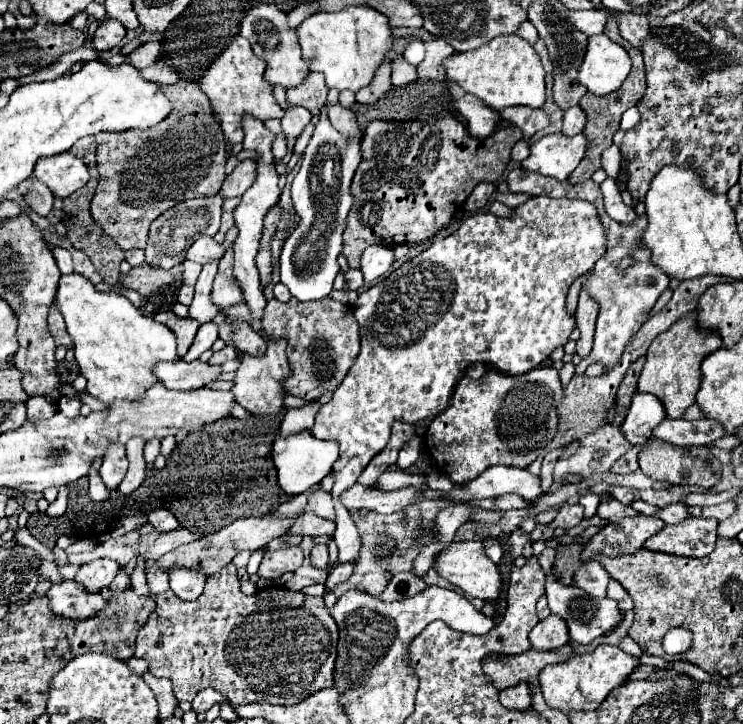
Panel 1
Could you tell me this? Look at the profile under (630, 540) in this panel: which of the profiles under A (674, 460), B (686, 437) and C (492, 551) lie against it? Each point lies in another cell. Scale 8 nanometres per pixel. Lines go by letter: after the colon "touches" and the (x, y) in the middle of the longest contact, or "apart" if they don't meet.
A: apart
B: apart
C: apart

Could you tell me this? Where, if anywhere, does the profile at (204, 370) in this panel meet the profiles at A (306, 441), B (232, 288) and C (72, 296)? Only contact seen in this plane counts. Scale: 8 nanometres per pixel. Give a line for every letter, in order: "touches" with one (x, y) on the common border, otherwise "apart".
A: apart
B: apart
C: touches (160, 362)

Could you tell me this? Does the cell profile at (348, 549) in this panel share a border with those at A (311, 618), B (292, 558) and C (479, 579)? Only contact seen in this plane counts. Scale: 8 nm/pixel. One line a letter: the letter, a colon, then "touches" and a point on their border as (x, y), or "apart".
A: apart
B: apart
C: apart

